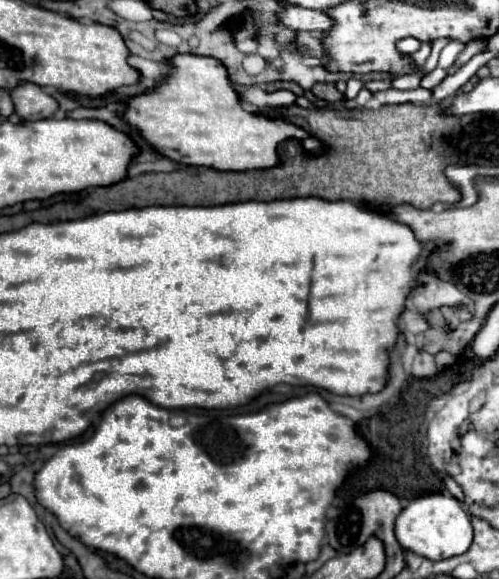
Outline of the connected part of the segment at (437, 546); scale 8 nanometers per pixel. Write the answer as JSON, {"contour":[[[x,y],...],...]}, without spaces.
{"contour":[[[427,493],[411,499],[411,503],[399,513],[395,521],[395,537],[403,549],[409,549],[431,561],[441,561],[461,555],[469,549],[473,541],[473,527],[461,501],[445,493]]]}

